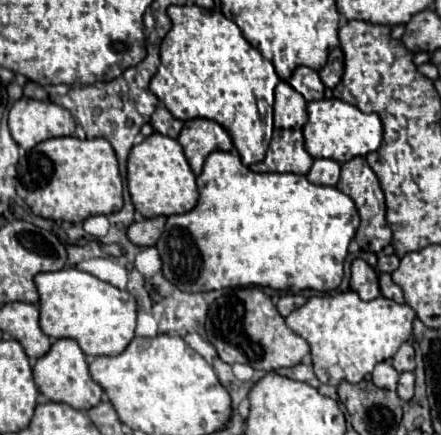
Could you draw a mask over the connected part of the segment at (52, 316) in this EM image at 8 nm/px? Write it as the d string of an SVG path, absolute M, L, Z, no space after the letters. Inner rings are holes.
M63 268L35 276L39 290L39 324L51 338L73 338L85 354L115 356L121 354L135 336L137 302L127 290L119 290L89 272Z

